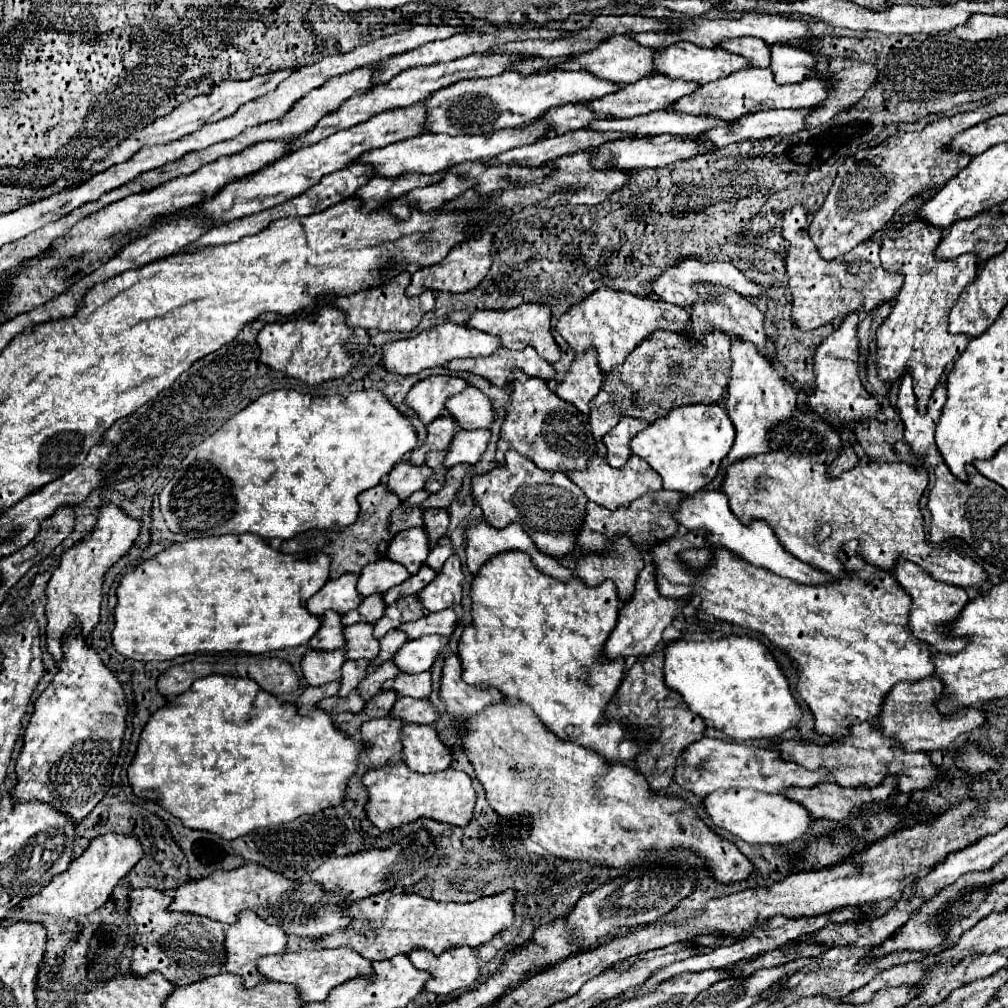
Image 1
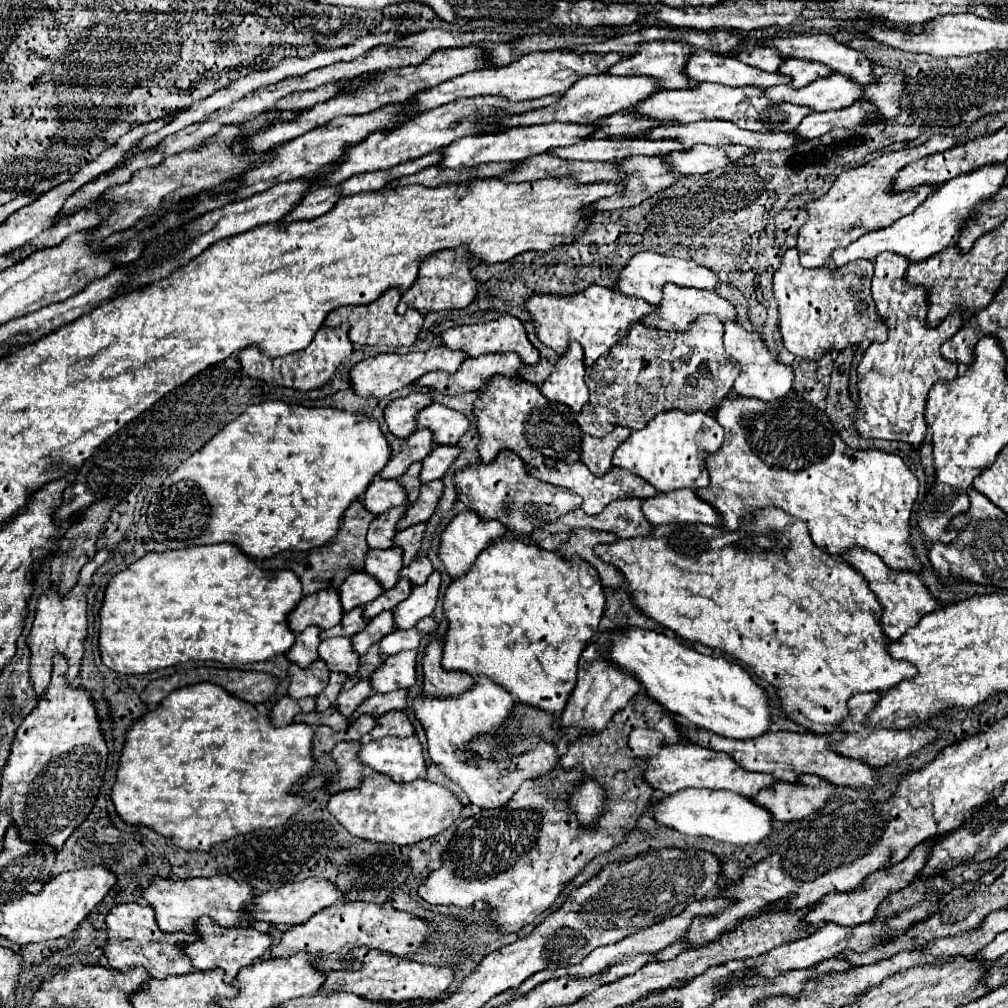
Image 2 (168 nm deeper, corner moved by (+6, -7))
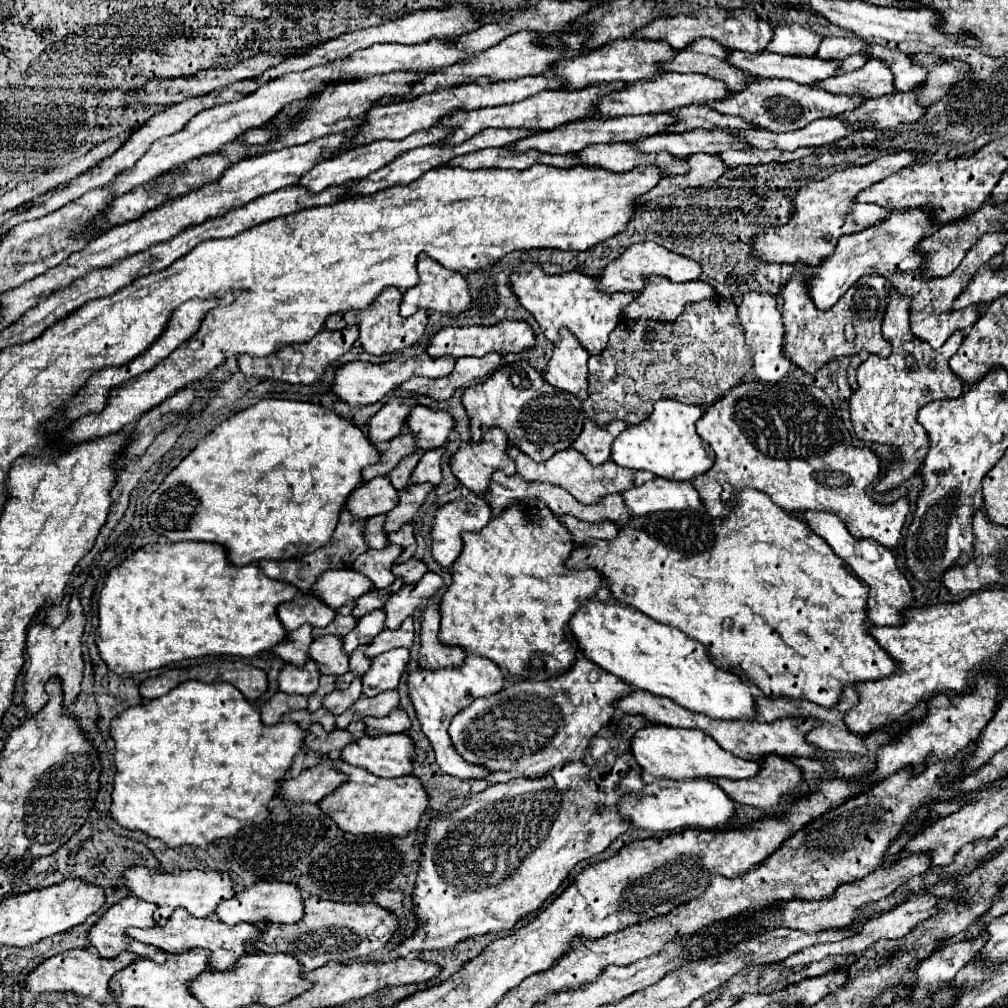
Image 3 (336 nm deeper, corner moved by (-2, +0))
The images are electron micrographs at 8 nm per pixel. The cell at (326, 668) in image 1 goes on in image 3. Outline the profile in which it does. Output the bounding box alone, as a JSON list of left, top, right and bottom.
[278,659,322,695]

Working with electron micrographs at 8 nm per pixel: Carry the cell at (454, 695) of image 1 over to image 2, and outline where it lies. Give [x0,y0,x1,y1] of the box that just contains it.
[422,640,474,696]

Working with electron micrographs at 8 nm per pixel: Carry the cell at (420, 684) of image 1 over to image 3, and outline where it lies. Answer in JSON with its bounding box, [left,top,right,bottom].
[336,691,400,727]

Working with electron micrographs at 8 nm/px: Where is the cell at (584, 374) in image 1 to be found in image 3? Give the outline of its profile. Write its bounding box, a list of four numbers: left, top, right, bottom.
[544,327,588,399]

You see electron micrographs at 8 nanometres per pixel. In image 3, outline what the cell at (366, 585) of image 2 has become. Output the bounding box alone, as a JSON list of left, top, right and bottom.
[314,569,374,609]

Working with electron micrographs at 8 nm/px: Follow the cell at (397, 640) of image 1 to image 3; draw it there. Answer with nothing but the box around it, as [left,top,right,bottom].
[350,647,372,675]

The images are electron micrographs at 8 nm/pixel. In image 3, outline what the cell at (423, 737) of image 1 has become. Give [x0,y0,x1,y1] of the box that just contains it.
[340,733,414,777]

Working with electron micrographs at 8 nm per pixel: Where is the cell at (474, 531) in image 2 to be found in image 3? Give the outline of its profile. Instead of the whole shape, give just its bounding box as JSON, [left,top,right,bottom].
[432,493,492,567]

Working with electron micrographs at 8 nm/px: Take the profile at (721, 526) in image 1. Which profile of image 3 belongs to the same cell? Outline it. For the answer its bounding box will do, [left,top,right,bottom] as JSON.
[622,479,704,515]

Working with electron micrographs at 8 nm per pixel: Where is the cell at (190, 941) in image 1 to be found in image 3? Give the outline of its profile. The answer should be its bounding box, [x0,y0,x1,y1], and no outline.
[88,895,166,963]

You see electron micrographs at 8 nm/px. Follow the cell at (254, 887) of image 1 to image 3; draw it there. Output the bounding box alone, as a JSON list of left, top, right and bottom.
[124,867,236,925]

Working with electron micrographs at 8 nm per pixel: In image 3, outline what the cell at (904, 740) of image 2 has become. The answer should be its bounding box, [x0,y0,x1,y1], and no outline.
[800,687,866,755]

